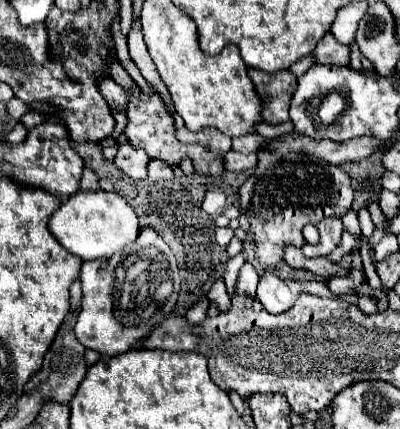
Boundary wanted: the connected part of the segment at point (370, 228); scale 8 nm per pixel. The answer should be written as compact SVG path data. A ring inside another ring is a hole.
M361 208L359 210L358 220L360 223L363 237L368 242L372 235L374 234L376 227L372 221L369 211L366 208Z

